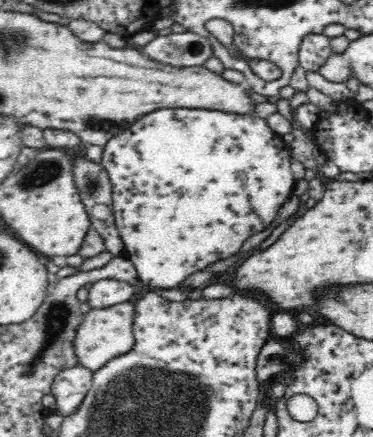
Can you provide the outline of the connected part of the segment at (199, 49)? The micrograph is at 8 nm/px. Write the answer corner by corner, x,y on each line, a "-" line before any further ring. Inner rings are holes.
190,31
158,35
142,53
152,60
177,67
202,66
215,56
210,41

